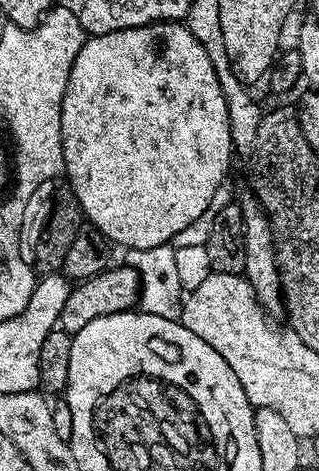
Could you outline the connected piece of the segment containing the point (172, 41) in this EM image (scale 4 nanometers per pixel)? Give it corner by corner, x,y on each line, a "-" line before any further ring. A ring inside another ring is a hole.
181,20
158,21
131,30
121,29
113,33
87,36
85,43
80,47
80,55
76,55
74,64
70,68
68,87
64,91
60,115
64,177
80,203
83,218
89,224
96,226
115,246
124,245
127,250
169,245
175,240
173,237
180,236
189,225
196,224
202,216
205,218
211,212
215,204
214,196
217,195
218,188
221,187
222,180
230,169
230,157
232,158
234,148
229,137
228,103
221,96
222,84
214,73
212,59
208,59
208,51
204,51
200,39
196,39
196,35
192,35
192,31
187,29

